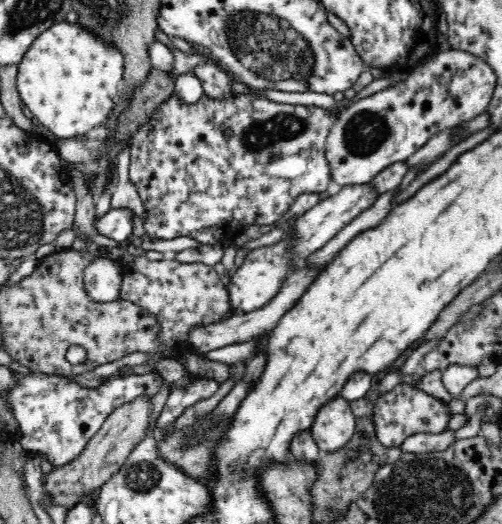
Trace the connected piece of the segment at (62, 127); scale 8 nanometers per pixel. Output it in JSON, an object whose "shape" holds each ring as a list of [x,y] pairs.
{"shape":[[[60,22],[39,34],[19,62],[16,87],[21,100],[40,124],[59,139],[68,139],[84,136],[110,118],[123,79],[122,51],[80,24]]]}

